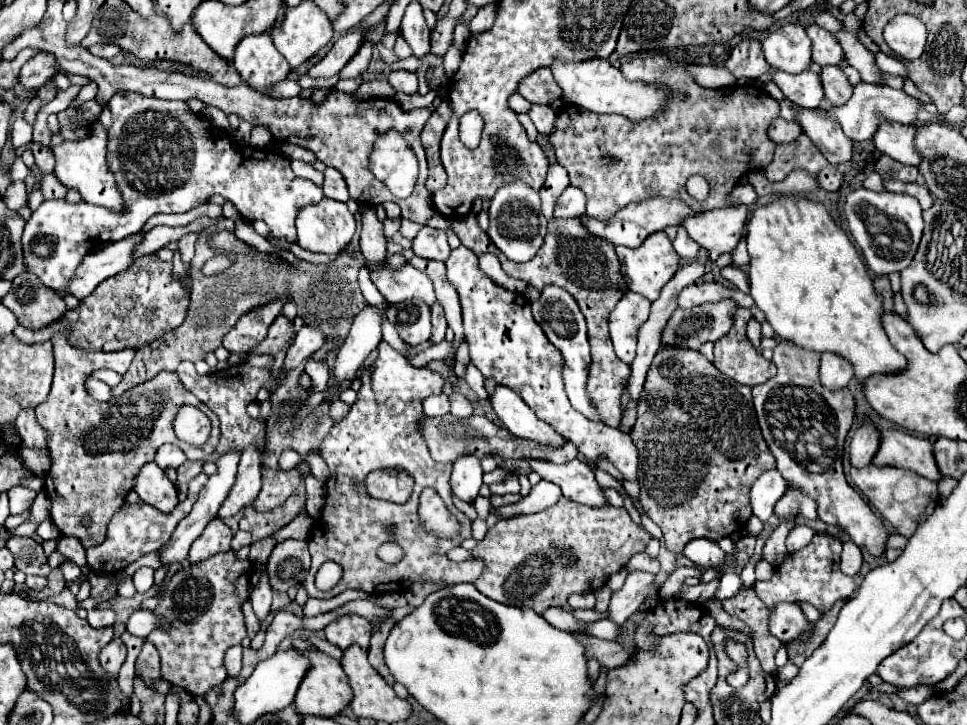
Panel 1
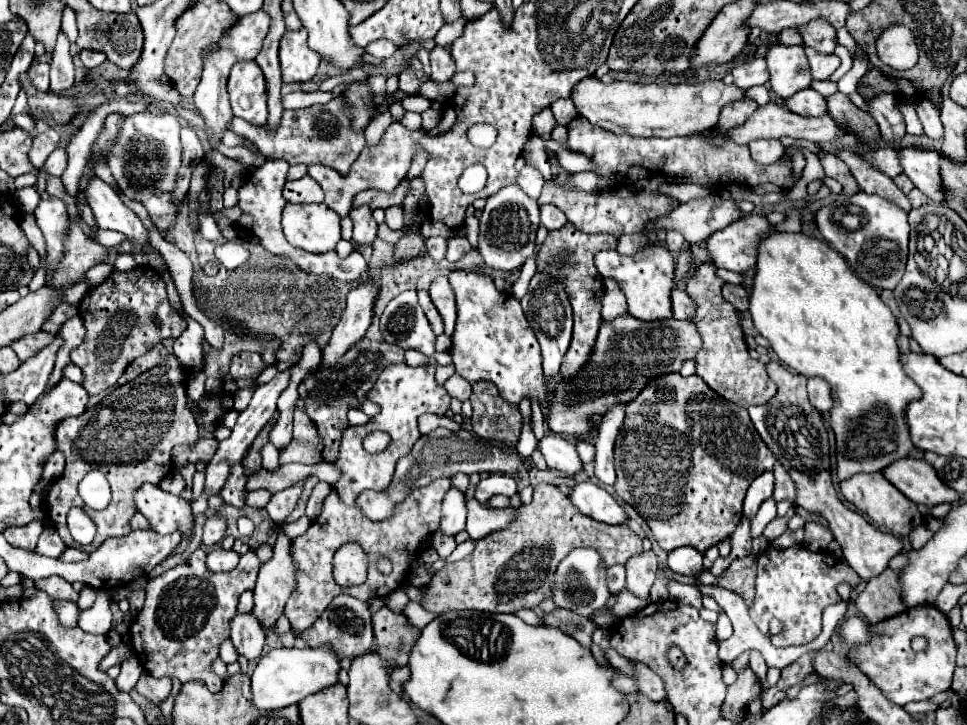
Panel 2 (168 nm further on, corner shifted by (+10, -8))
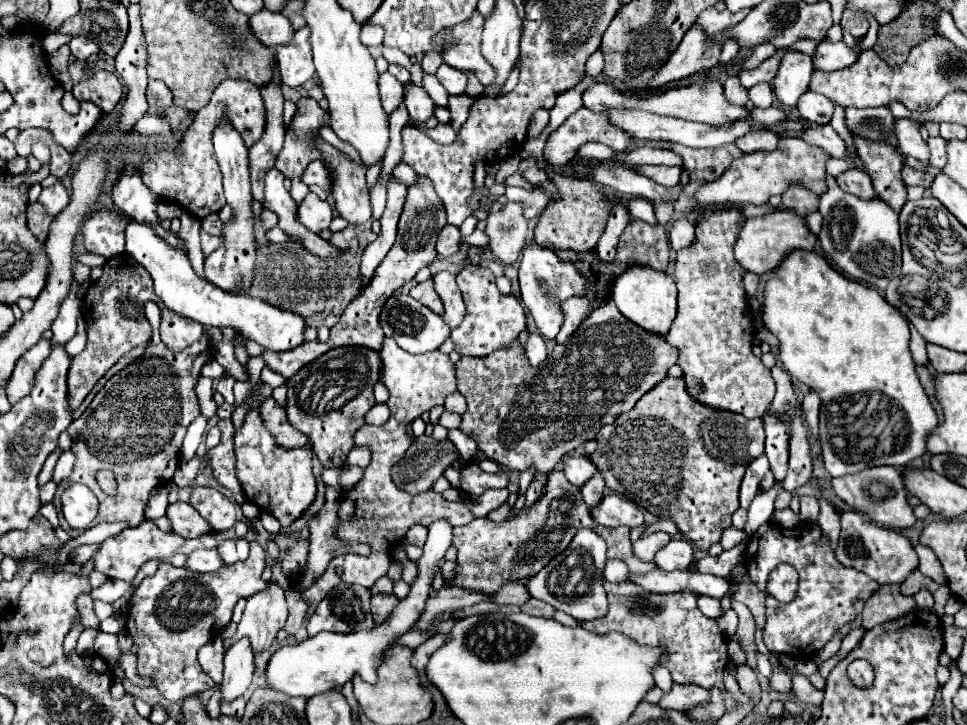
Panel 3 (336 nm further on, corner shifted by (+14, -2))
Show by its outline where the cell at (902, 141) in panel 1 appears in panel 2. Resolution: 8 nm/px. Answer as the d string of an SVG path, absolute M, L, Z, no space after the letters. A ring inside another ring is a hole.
M900 147L898 161L908 179L918 187L926 197L940 203L944 193L940 189L940 171L938 171L938 153L918 147Z

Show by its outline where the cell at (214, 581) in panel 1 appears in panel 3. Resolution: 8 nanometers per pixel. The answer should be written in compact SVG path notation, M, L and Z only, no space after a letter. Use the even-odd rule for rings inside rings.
M252 541L250 557L246 561L238 561L234 565L224 565L214 573L188 573L184 567L172 567L170 563L160 563L158 571L152 577L146 577L136 593L132 595L128 603L128 621L126 629L128 635L134 639L138 645L138 665L136 673L140 677L148 677L152 685L170 701L180 701L190 695L202 693L206 689L212 689L216 683L202 671L196 653L202 645L206 645L214 635L218 635L232 619L232 611L238 599L246 599L254 593L264 591L268 585L262 581L262 571L264 571L264 561L266 561L266 551Z

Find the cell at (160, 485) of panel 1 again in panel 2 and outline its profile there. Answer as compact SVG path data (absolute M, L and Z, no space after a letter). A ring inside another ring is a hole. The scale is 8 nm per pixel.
M144 483L134 491L134 501L156 533L168 535L180 529L186 535L192 531L190 505L186 499L166 493L158 485Z

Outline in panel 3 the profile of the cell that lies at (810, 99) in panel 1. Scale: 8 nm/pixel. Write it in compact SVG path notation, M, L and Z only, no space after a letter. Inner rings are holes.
M808 91L808 93L804 93L804 97L800 97L798 111L800 111L802 119L806 119L806 121L818 123L818 125L826 125L832 119L834 103L830 99L826 99L824 95Z

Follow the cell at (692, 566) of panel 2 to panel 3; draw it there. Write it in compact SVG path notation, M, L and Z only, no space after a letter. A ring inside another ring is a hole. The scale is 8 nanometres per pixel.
M672 539L654 557L654 565L664 569L664 571L688 569L688 565L692 561L694 561L694 557L692 557L692 545L686 539Z

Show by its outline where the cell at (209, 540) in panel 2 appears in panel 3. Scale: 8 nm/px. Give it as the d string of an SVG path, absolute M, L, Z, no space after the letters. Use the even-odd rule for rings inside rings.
M196 487L190 495L190 503L218 531L230 529L236 523L236 503L218 489Z

